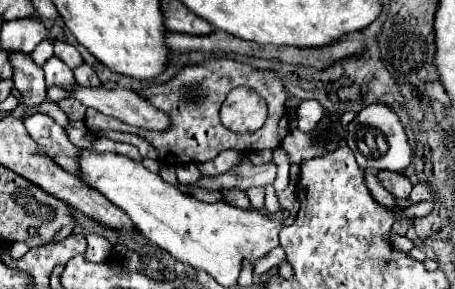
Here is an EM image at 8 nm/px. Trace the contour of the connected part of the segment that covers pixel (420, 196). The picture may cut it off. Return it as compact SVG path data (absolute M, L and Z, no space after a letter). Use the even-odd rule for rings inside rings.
M417 183L417 185L413 187L411 195L409 195L409 203L421 203L421 201L427 201L427 199L431 199L431 189Z

